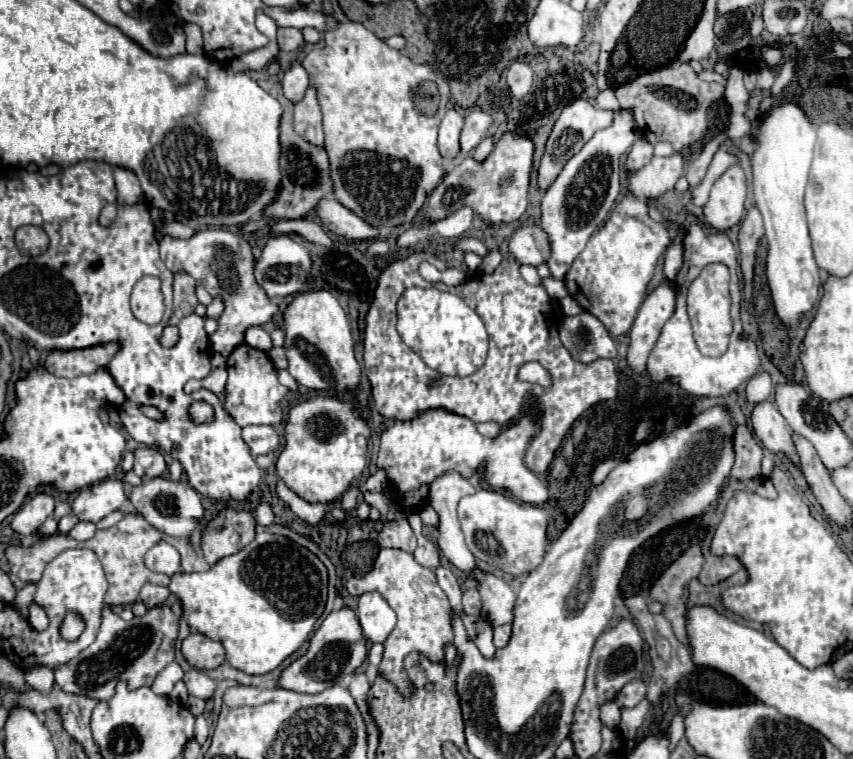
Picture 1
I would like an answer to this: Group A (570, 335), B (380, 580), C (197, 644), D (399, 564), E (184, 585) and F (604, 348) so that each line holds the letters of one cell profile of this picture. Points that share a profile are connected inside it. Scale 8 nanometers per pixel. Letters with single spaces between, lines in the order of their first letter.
A F
B D
C
E

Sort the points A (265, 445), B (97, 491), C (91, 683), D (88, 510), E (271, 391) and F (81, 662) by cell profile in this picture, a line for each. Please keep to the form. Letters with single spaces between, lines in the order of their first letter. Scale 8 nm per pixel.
A
B D
C F
E

